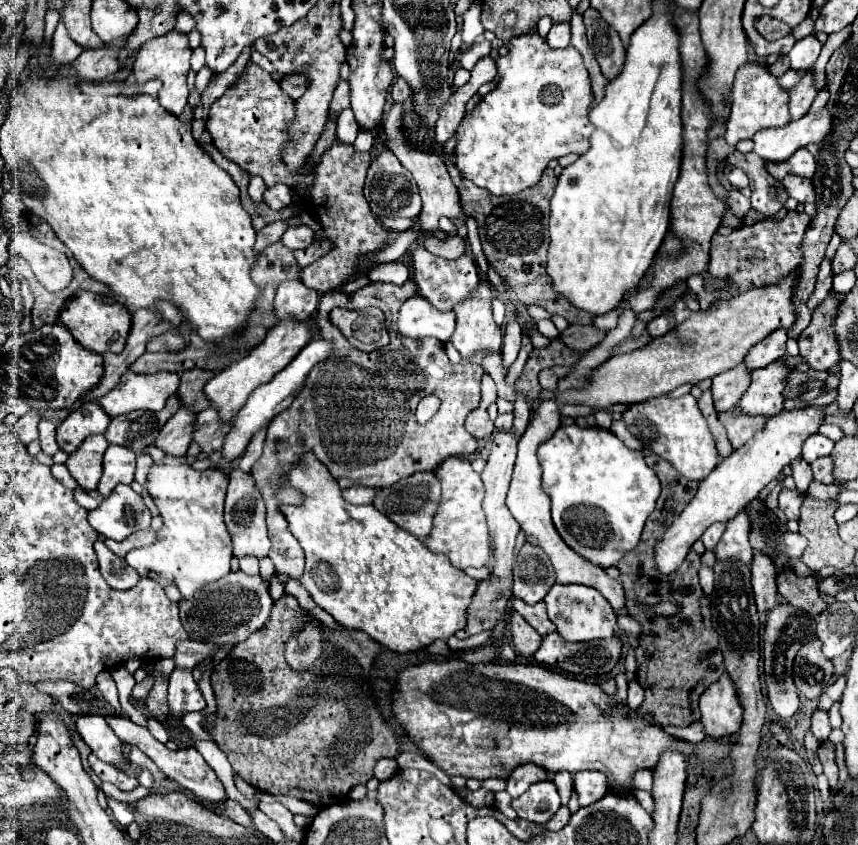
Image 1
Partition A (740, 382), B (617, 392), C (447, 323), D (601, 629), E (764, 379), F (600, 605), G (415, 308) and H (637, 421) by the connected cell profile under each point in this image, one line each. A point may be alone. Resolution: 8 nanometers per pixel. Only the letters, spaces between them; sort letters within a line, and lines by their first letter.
A
B
C G
D F
E
H

